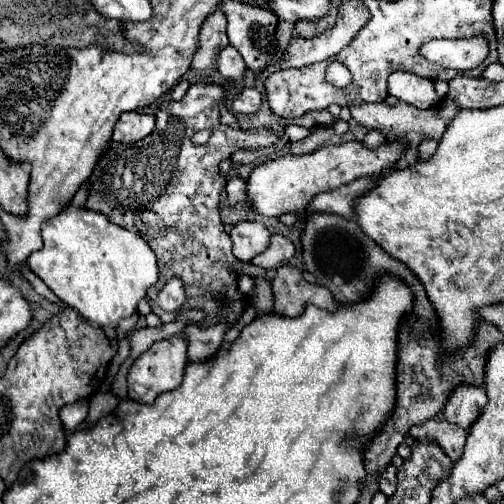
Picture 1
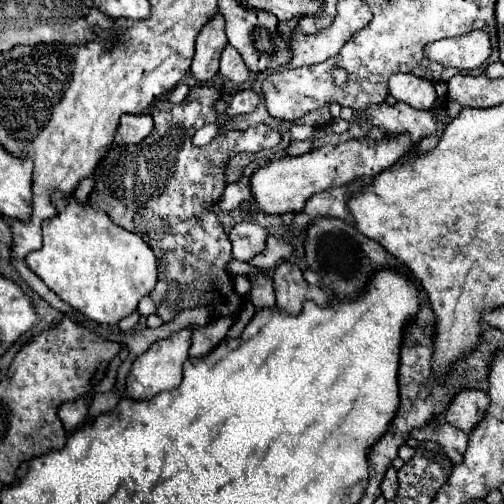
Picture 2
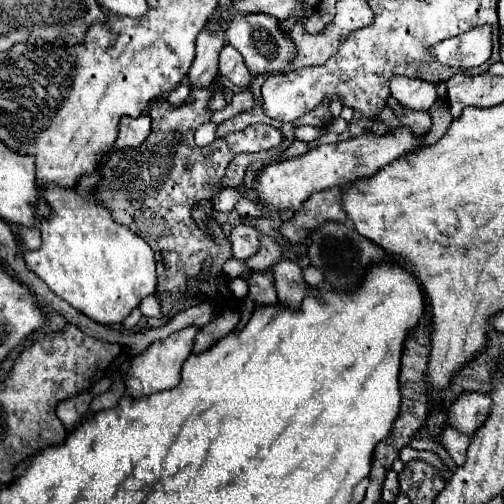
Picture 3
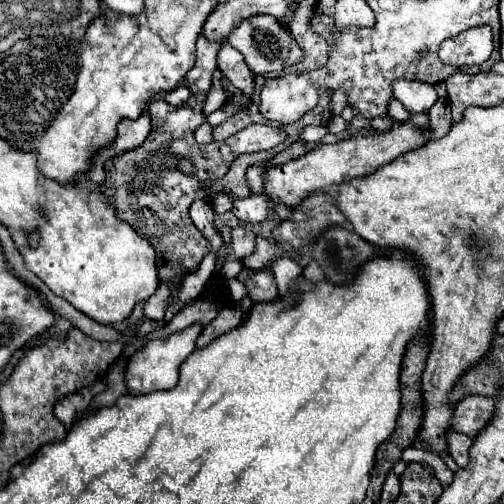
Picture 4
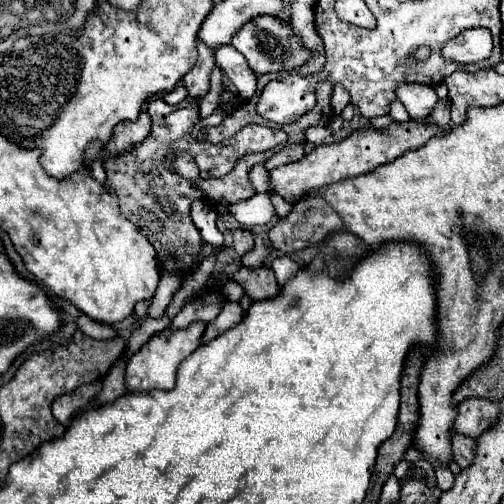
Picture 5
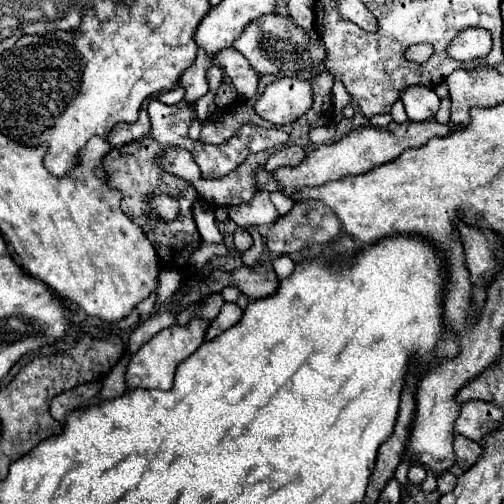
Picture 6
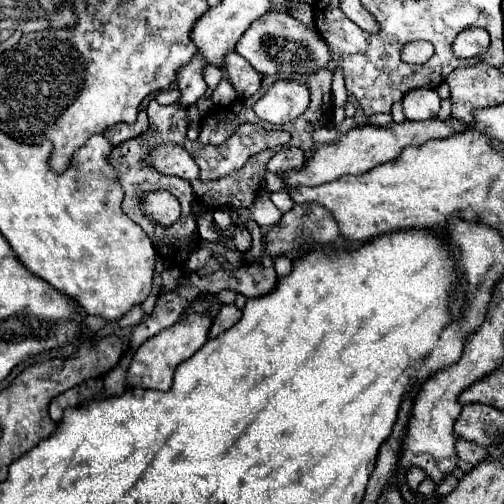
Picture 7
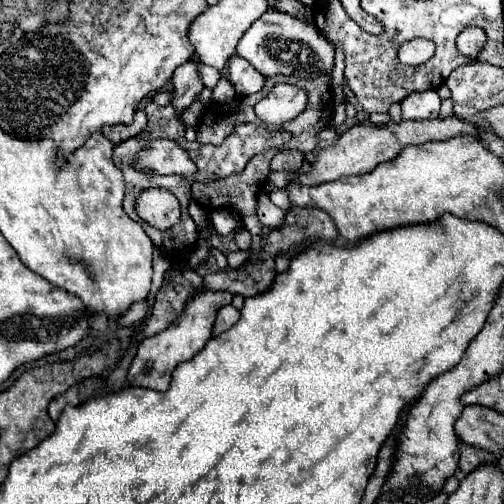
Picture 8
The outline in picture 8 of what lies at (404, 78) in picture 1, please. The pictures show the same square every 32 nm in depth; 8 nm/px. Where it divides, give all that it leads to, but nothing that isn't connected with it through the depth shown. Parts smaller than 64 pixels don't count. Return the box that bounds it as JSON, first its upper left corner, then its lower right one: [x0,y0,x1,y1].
[402,90,440,120]

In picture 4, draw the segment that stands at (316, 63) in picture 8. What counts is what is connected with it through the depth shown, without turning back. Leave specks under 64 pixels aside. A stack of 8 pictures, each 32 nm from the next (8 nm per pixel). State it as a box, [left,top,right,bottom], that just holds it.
[228,16,302,74]

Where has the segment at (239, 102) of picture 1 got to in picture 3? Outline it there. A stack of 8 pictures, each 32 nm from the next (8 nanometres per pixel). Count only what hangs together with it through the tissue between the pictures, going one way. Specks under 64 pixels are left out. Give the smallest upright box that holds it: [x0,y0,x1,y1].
[212,90,256,124]

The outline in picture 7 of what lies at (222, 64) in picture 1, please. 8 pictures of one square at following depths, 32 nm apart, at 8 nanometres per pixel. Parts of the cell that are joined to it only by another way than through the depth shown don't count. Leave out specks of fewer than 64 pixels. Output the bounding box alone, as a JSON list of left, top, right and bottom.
[224,50,262,98]

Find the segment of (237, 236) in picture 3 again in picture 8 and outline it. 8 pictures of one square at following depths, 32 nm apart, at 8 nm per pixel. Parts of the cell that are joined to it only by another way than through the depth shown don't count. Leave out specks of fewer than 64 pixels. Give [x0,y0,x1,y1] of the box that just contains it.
[234,226,250,250]

